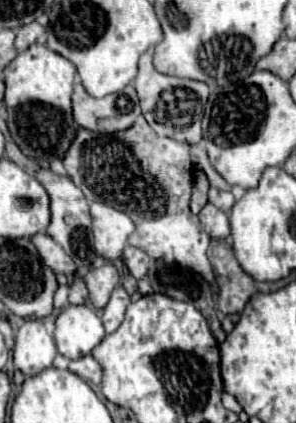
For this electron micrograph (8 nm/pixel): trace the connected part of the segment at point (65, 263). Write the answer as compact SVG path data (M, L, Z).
M38 233L32 237L34 247L38 249L40 257L44 259L44 263L56 273L56 275L66 275L68 279L72 279L76 275L76 265L70 259L70 255L50 237L44 233Z

